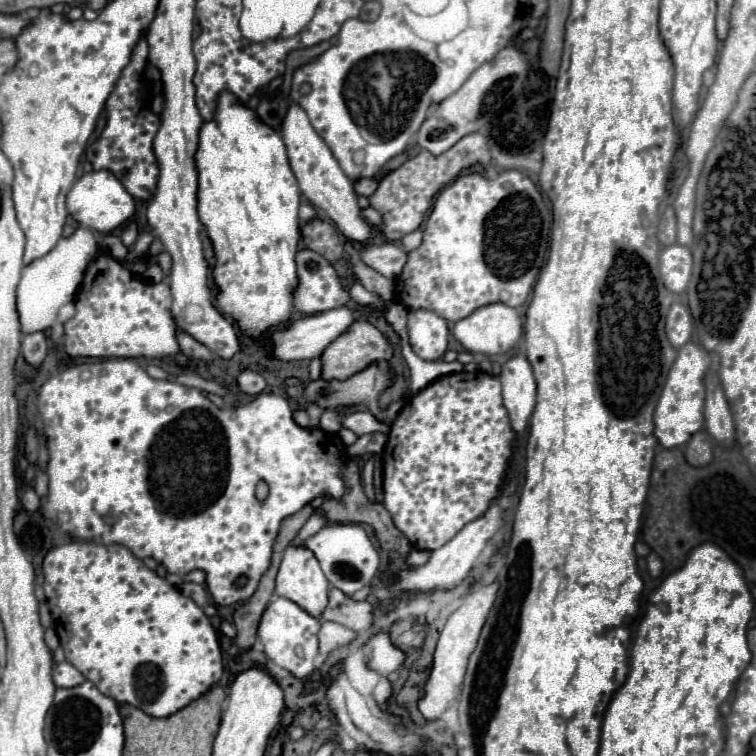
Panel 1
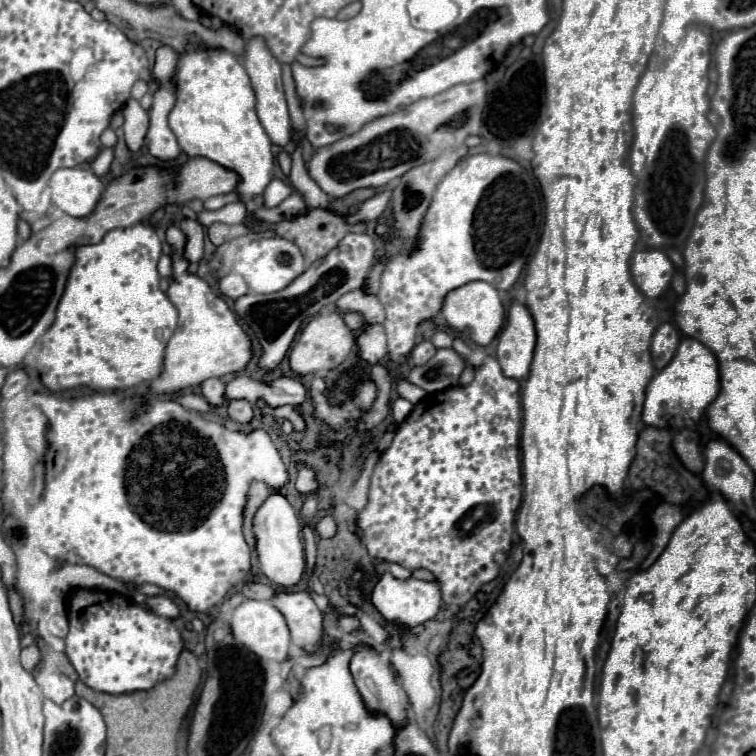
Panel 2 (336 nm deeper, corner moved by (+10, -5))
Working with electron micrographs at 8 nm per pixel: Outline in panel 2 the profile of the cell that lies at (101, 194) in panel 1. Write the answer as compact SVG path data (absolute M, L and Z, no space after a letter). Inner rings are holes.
M60 168L50 180L52 202L76 218L88 216L94 210L102 190L102 180L88 168Z

